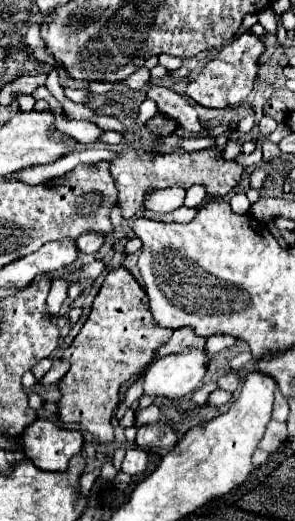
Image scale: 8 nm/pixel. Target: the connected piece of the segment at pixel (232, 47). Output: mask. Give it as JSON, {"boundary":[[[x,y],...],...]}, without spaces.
{"boundary":[[[240,33],[226,43],[220,53],[206,63],[202,73],[188,83],[186,95],[204,107],[228,107],[242,103],[254,85],[258,73],[258,55],[264,53],[264,43],[252,33]]]}

